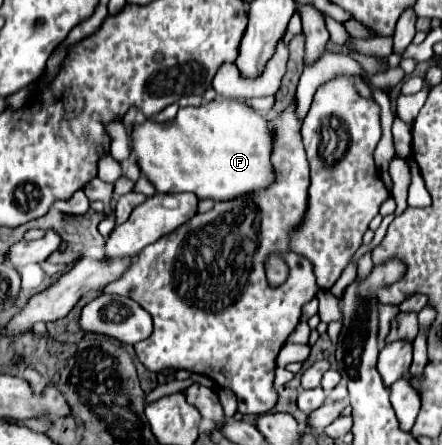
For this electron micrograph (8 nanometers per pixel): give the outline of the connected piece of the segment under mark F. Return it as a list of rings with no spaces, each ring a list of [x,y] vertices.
[[[214,99],[210,103],[204,103],[200,107],[182,107],[176,117],[172,121],[166,121],[166,123],[158,123],[154,119],[144,119],[142,123],[134,123],[132,129],[130,129],[130,137],[132,137],[132,151],[136,153],[136,163],[140,167],[140,171],[144,173],[144,177],[154,185],[154,189],[158,193],[184,193],[184,191],[190,191],[190,193],[196,193],[200,199],[214,199],[214,201],[226,201],[226,199],[234,199],[242,193],[250,193],[250,191],[256,191],[256,189],[262,189],[264,185],[268,187],[272,181],[274,181],[274,175],[270,171],[270,151],[272,151],[272,143],[270,143],[270,129],[268,129],[268,123],[264,117],[260,117],[252,107],[248,107],[246,103],[242,101],[236,101],[236,99]]]

